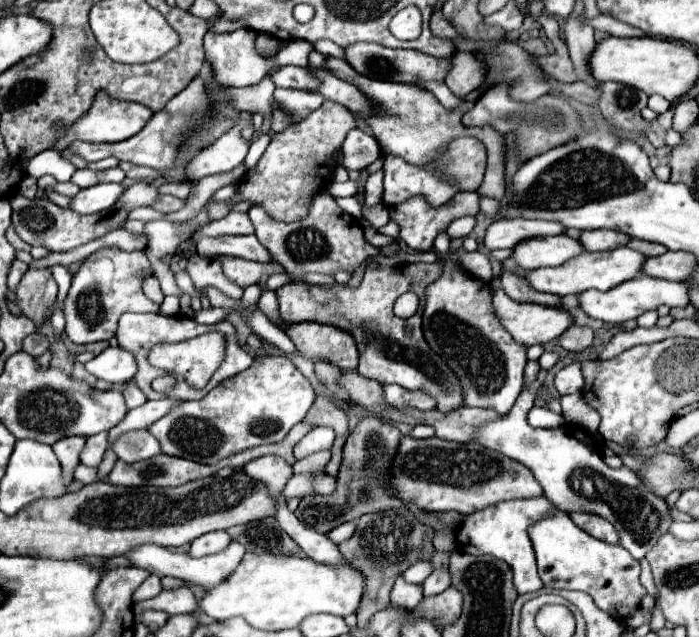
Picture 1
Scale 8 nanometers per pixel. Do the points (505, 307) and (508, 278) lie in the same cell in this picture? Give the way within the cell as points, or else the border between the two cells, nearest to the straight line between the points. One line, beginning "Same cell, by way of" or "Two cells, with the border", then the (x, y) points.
Two cells, with the border (503, 289), (508, 297), (522, 303), (539, 303), (540, 305), (562, 307)

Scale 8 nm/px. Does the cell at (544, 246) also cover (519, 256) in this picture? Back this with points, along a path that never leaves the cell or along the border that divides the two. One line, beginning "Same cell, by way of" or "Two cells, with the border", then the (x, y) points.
Same cell, by way of (531, 254)

